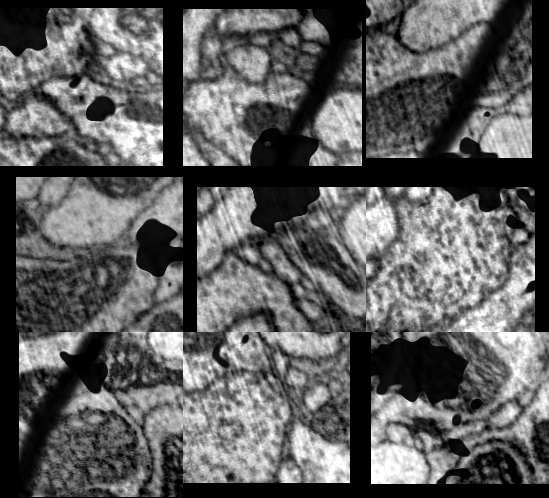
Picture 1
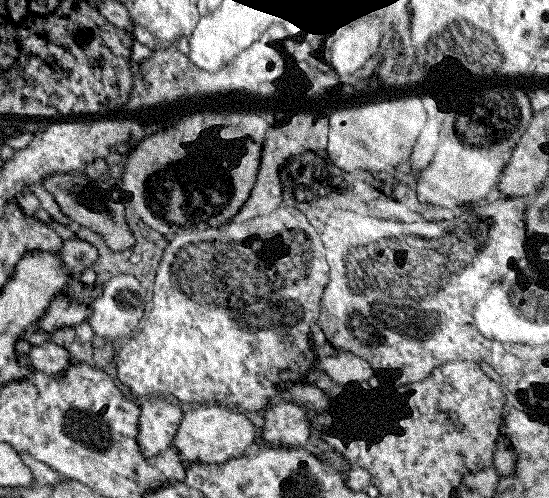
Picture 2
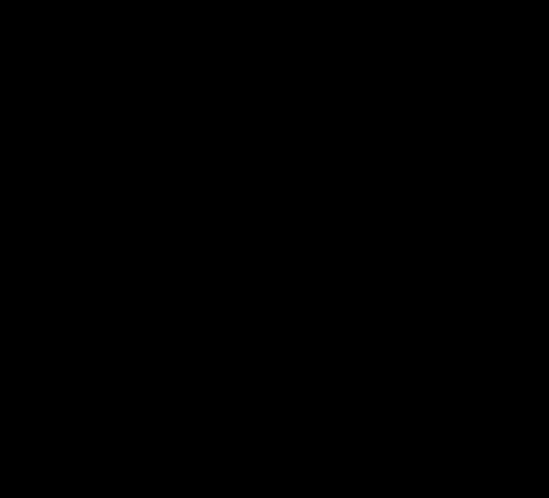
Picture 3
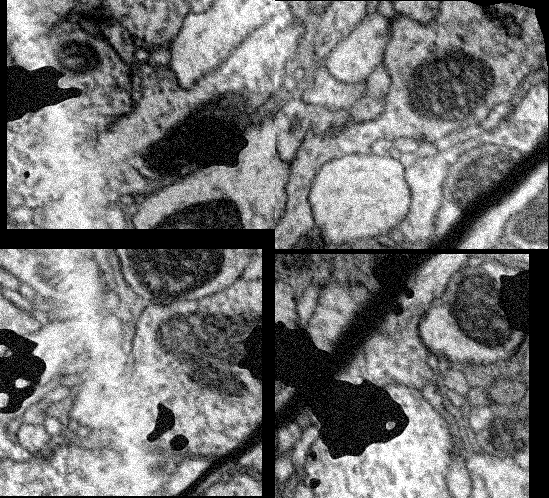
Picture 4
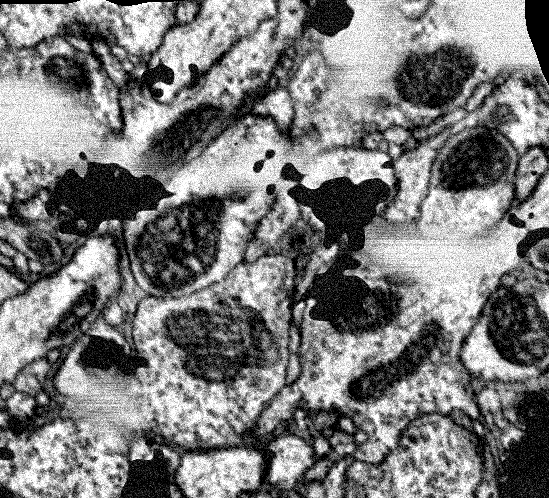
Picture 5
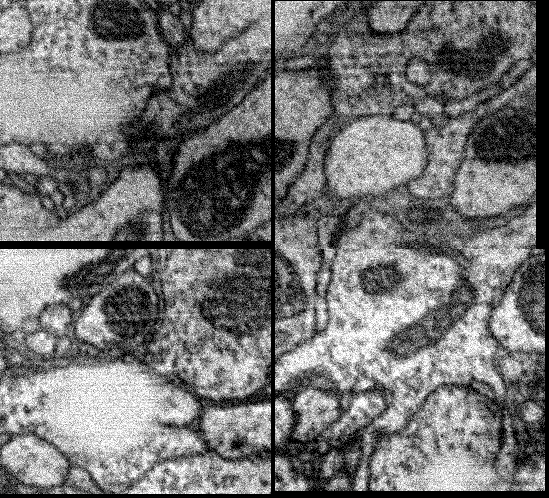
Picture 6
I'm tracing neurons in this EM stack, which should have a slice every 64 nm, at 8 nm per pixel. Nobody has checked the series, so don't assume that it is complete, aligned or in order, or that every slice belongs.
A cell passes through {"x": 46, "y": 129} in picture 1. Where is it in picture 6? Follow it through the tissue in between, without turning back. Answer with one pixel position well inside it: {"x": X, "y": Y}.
{"x": 318, "y": 409}

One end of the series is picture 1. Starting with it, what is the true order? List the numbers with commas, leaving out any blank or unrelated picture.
1, 2, 4, 5, 6

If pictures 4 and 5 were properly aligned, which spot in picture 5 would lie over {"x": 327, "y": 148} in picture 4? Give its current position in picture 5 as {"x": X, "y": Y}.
{"x": 319, "y": 142}

